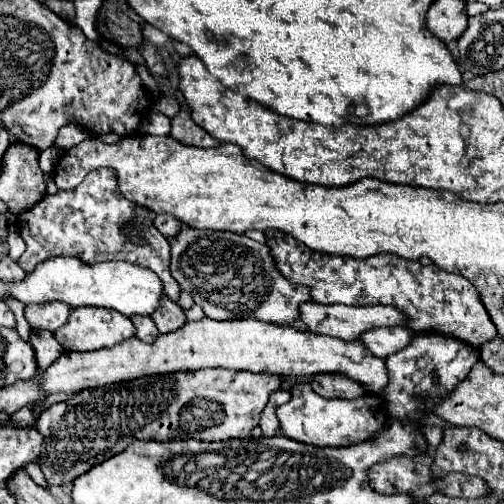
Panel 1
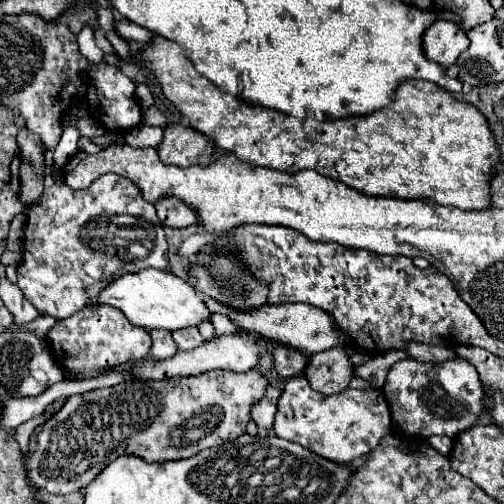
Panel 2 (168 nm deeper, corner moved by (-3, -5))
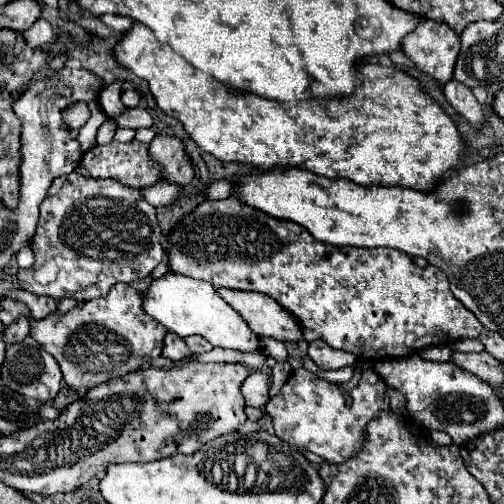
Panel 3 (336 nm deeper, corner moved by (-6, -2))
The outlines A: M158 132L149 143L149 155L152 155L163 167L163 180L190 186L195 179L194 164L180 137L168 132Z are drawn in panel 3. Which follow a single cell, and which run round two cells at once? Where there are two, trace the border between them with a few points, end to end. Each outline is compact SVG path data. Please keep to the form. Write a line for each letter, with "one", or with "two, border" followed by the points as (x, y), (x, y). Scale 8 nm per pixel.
A: one

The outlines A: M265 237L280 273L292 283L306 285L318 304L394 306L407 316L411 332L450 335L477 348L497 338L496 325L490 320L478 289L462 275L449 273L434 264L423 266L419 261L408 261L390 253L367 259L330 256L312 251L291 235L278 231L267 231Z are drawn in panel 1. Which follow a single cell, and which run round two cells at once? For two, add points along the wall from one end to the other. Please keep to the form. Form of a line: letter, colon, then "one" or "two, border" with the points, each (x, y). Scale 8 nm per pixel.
A: one

